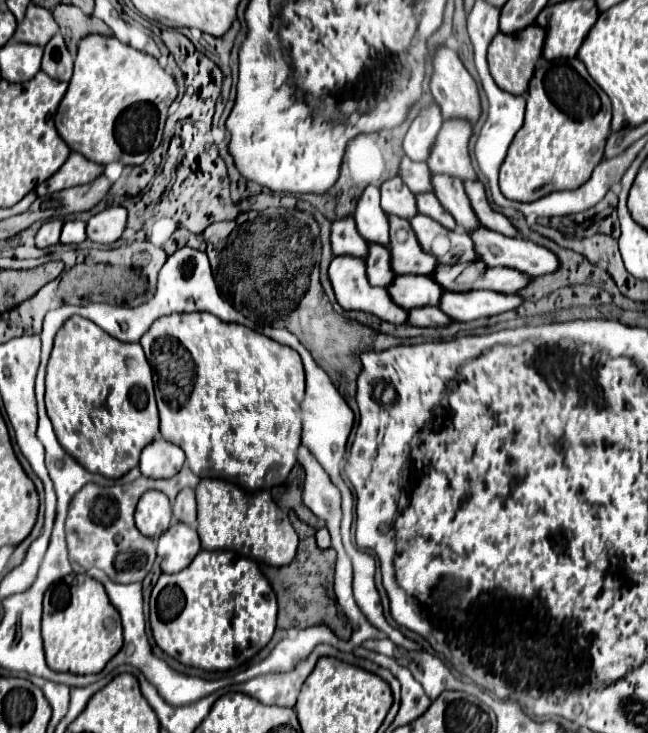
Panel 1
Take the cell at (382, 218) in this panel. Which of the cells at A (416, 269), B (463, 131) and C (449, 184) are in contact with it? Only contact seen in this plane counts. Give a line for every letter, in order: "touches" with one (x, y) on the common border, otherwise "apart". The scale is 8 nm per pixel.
A: touches (389, 230)
B: apart
C: apart

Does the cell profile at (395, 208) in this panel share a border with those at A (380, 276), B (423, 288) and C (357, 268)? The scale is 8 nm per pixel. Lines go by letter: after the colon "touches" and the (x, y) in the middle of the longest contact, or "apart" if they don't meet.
A: apart
B: apart
C: apart

